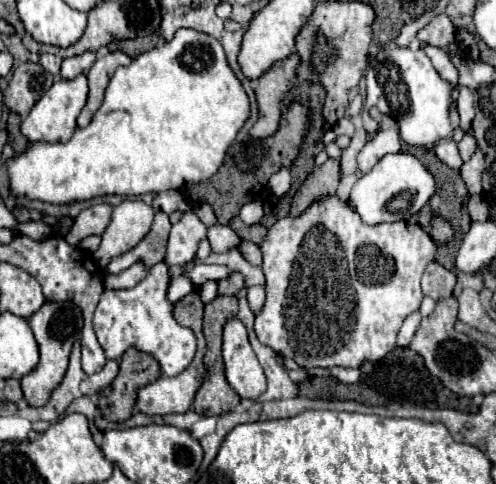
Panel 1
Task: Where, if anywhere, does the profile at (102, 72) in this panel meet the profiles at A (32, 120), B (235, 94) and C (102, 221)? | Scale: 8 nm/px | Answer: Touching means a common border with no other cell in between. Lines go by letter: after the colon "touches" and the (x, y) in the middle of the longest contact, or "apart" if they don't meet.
A: touches (86, 98)
B: touches (103, 94)
C: apart

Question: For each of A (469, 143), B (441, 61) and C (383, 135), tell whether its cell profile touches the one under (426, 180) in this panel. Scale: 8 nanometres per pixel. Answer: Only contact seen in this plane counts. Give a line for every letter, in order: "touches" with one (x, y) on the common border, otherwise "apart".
A: apart
B: apart
C: touches (379, 159)

